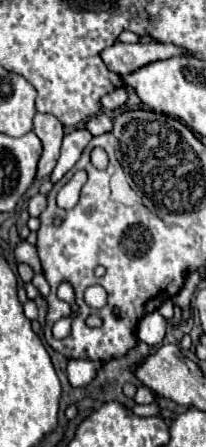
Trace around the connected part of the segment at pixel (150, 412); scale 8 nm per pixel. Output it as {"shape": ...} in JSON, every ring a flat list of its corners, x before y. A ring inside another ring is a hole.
{"shape":[[156,402,149,405,136,404,133,407,132,412,135,415,142,417,157,416,160,413,160,408]]}

